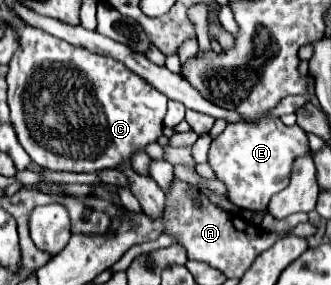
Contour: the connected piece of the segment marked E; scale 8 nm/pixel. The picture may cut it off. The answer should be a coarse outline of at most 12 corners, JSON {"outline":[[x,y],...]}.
{"outline":[[238,120],[208,164],[242,210],[264,210],[308,152],[302,128]]}

